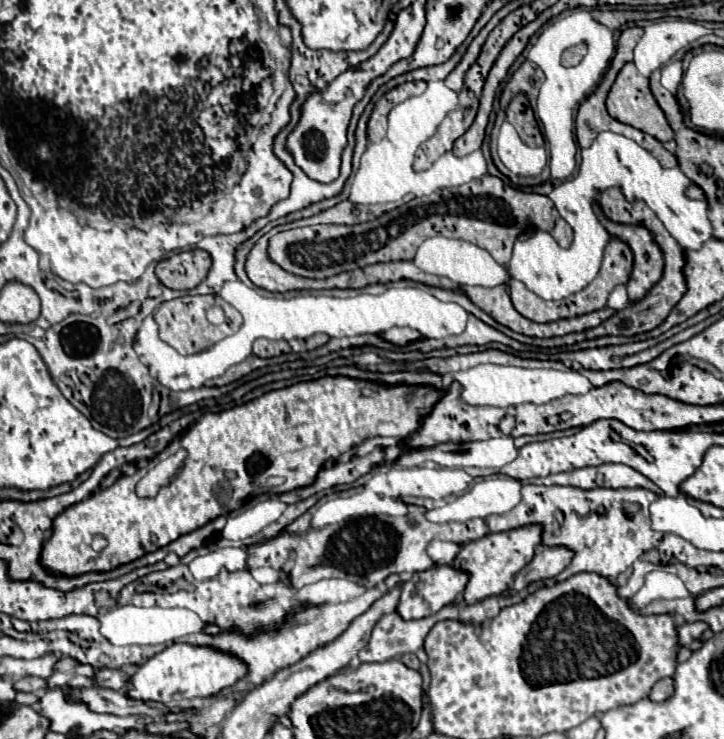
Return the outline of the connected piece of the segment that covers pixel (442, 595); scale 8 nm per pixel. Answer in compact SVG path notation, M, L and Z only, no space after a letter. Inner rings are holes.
M451 564L433 566L425 572L417 572L403 584L401 598L397 604L397 614L403 620L417 620L439 612L447 604L459 602L459 592L463 592L467 576L455 572Z

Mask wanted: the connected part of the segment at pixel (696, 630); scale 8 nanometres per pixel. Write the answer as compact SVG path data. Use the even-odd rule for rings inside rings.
M695 622L695 624L683 624L677 628L677 638L679 638L679 646L689 646L693 640L697 640L703 632L707 630L707 624L703 622Z

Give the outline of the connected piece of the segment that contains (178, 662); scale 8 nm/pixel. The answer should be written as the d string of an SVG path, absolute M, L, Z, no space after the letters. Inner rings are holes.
M173 644L133 670L133 674L129 676L129 690L125 692L125 696L143 702L155 700L161 704L191 700L197 696L207 698L217 694L221 688L233 686L239 678L245 676L245 672L245 664L241 660L235 660L235 656L215 652L207 646Z

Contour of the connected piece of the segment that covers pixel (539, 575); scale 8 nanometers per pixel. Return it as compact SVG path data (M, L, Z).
M537 548L533 560L515 576L507 594L517 594L527 588L531 582L555 578L571 562L571 552L567 548Z

